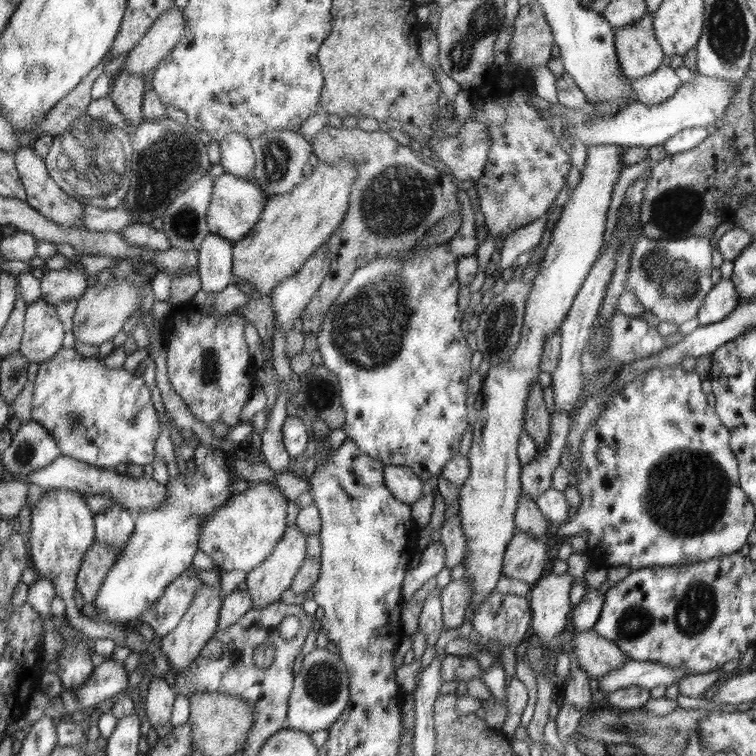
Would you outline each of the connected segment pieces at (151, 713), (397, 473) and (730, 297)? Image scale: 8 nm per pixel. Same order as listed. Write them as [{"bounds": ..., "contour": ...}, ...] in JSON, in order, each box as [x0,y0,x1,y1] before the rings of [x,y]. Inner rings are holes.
[{"bounds":[145,676,176,728],"contour":[[[164,676],[153,678],[148,687],[145,703],[147,719],[152,728],[158,728],[170,721],[175,698],[176,694],[166,683]]]},{"bounds":[384,465,422,505],"contour":[[[386,465],[384,468],[386,485],[391,493],[402,502],[411,505],[422,497],[422,478],[406,466]]]},{"bounds":[699,278,740,326],"contour":[[[721,278],[699,309],[699,324],[704,326],[723,321],[738,308],[740,301],[735,283],[731,279]]]}]

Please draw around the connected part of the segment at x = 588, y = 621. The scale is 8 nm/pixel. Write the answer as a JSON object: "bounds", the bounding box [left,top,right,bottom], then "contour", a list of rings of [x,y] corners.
{"bounds":[570,589,605,632],"contour":[[[586,589],[582,602],[575,605],[570,616],[571,630],[575,632],[588,632],[593,630],[600,616],[605,594],[600,589]]]}

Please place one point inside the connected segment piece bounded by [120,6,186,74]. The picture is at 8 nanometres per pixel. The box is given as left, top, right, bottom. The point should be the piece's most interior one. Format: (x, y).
(164, 36)

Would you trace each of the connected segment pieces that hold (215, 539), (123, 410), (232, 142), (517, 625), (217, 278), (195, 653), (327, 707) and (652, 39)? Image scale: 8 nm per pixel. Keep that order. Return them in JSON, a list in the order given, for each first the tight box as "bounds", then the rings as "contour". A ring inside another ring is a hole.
[{"bounds":[200,481,288,573],"contour":[[[258,481],[241,493],[232,494],[231,499],[202,525],[200,550],[212,558],[221,573],[254,570],[271,556],[282,540],[287,530],[288,502],[278,485],[268,485],[268,481]]]},{"bounds":[31,347,163,468],"contour":[[[62,347],[54,356],[52,356],[52,358],[42,361],[38,365],[38,374],[36,374],[36,380],[34,380],[33,383],[34,390],[31,420],[39,423],[42,427],[46,427],[46,430],[49,430],[50,435],[58,441],[61,456],[78,459],[80,462],[87,462],[92,466],[98,466],[100,468],[115,468],[120,462],[124,462],[124,464],[128,465],[140,464],[140,466],[150,464],[152,463],[152,460],[154,460],[154,446],[156,446],[156,442],[158,442],[158,434],[163,432],[163,428],[160,428],[158,412],[154,410],[154,404],[152,404],[152,398],[150,398],[150,390],[148,390],[148,386],[144,384],[142,378],[143,375],[136,373],[132,374],[132,372],[125,370],[124,367],[116,370],[106,368],[103,359],[98,354],[93,356],[83,356],[77,349],[75,349],[75,347]]]},{"bounds":[219,132,258,180],"contour":[[[239,132],[228,133],[219,142],[219,147],[221,151],[219,164],[224,167],[225,174],[248,180],[248,176],[252,174],[252,170],[255,170],[258,164],[250,139]]]},{"bounds":[470,590,531,648],"contour":[[[495,590],[476,611],[470,624],[483,638],[497,640],[502,648],[518,645],[531,634],[528,597],[502,594]]]},{"bounds":[197,232,233,292],"contour":[[[209,232],[197,250],[197,270],[204,292],[222,292],[233,283],[233,242]]]},{"bounds":[157,584,223,672],"contour":[[[205,584],[201,586],[201,589],[195,594],[195,600],[191,602],[186,616],[182,618],[179,625],[171,633],[161,638],[157,653],[166,655],[169,668],[172,668],[172,670],[181,670],[181,672],[188,670],[189,665],[199,658],[204,648],[215,636],[215,632],[219,629],[219,614],[223,606],[220,591],[220,586],[208,587]]]},{"bounds":[286,647,348,734],"contour":[[[316,647],[302,662],[302,668],[294,677],[289,696],[286,727],[311,734],[317,730],[330,729],[342,716],[348,702],[348,673],[339,654],[330,654]]]},{"bounds":[615,12,665,81],"contour":[[[650,12],[636,24],[616,30],[615,47],[623,73],[631,81],[654,73],[664,62],[665,51],[660,48]]]}]

